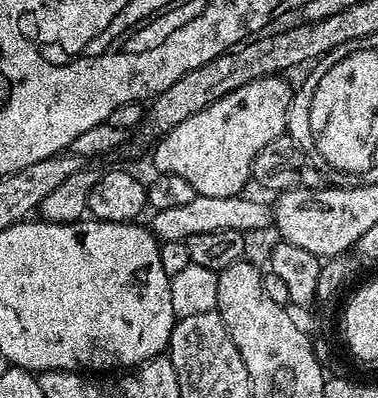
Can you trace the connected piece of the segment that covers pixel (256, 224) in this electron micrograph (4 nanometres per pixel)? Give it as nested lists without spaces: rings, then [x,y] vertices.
[[[198,195],[191,203],[182,203],[179,207],[158,209],[152,214],[151,232],[158,242],[185,241],[191,235],[203,235],[207,231],[239,231],[252,235],[256,229],[265,229],[274,224],[273,210],[261,201],[252,201],[246,195],[220,197],[219,195]]]

